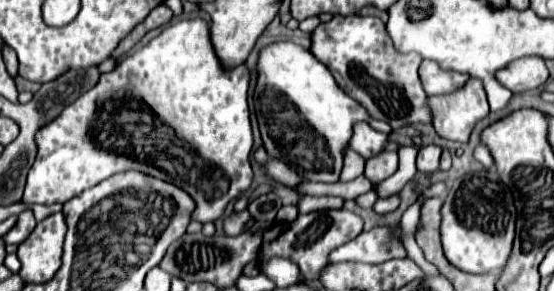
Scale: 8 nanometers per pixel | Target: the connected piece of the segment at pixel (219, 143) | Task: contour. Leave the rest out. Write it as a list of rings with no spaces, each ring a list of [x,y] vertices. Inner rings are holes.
[[[187,18],[165,28],[147,46],[121,60],[113,72],[101,74],[99,84],[37,132],[39,152],[27,176],[23,204],[65,204],[117,172],[139,170],[189,192],[197,202],[193,220],[203,224],[215,222],[225,214],[229,202],[253,182],[253,132],[247,104],[249,80],[247,64],[235,68],[221,64],[211,44],[207,20]]]

